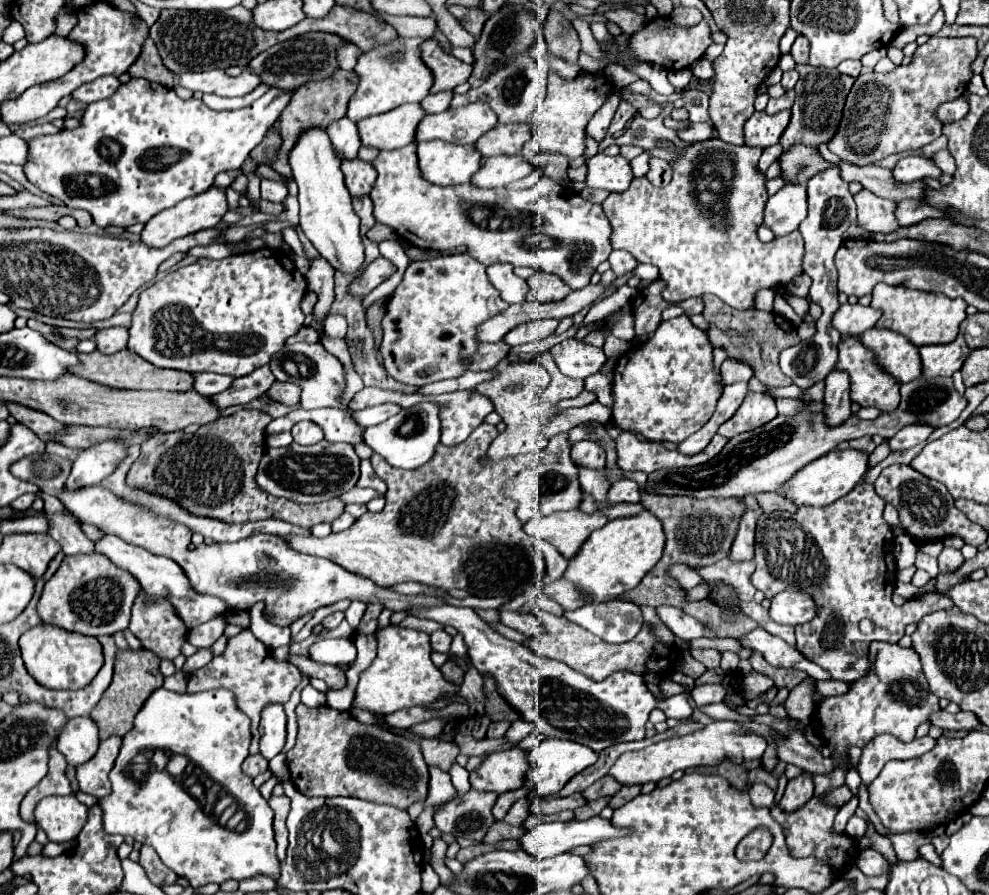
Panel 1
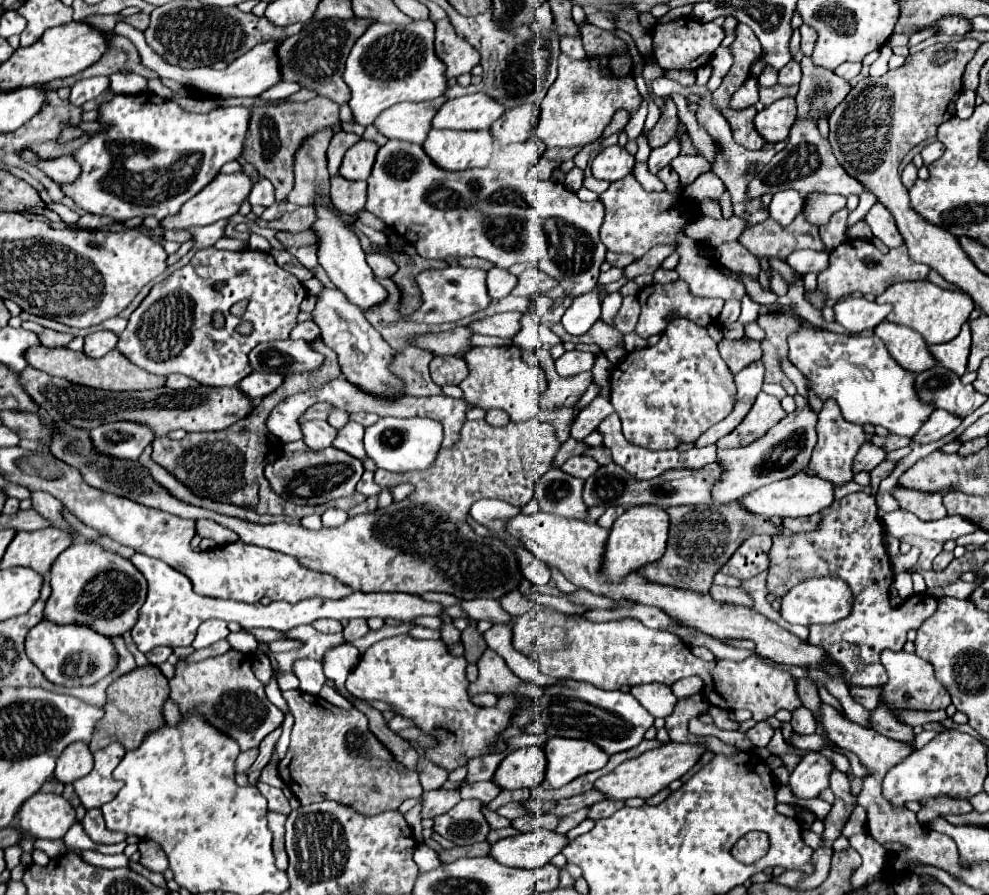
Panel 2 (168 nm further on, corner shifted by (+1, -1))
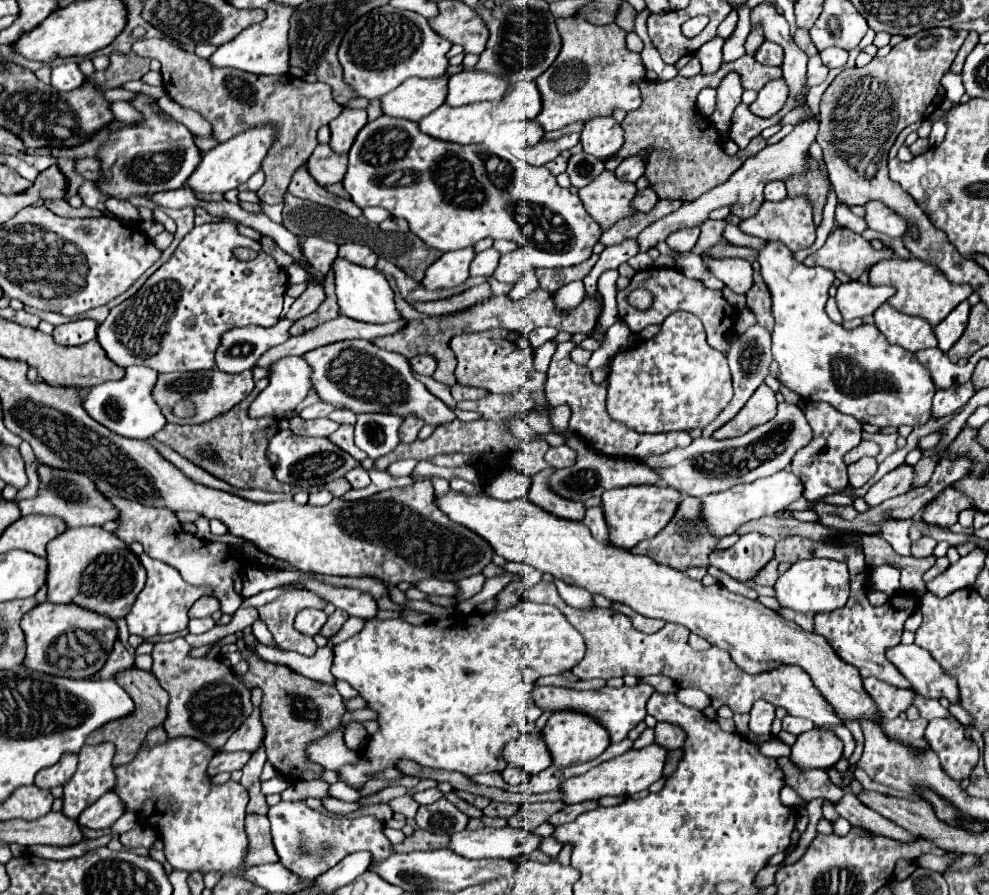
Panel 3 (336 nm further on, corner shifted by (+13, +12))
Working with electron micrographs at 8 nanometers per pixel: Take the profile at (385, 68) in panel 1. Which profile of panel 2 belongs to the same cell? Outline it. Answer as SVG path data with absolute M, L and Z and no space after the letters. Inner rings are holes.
M413 21L411 25L373 23L353 45L343 81L351 89L349 107L355 123L371 125L377 115L395 103L427 101L447 91L447 77L443 63L435 57L433 49L433 23Z

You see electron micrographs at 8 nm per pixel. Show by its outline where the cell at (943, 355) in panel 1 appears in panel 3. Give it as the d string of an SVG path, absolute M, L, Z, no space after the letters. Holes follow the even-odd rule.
M961 302L941 324L937 324L933 330L935 330L935 336L937 336L937 342L939 342L939 348L943 352L949 352L949 348L961 338L965 326L967 326L967 318L969 318L969 302Z

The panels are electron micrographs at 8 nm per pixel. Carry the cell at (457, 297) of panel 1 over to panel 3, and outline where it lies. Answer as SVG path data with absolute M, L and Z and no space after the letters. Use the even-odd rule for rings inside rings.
M473 248L453 250L443 254L437 262L433 262L423 278L425 290L443 290L451 286L459 286L469 278L469 264L473 260Z

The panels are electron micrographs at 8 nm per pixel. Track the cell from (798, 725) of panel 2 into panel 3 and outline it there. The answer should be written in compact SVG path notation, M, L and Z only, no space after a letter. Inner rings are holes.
M789 714L783 718L783 730L791 732L795 736L799 736L799 734L811 730L811 728L813 728L811 720L801 720L801 718L795 718L795 716L789 716Z

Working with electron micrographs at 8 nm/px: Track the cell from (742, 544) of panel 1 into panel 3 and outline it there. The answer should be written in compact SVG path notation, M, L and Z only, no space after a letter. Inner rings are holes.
M759 532L739 536L739 540L727 550L713 550L709 564L721 568L735 580L749 580L773 558L775 540Z

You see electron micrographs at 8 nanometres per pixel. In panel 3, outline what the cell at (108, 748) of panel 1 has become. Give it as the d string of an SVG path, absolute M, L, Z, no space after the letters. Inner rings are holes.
M103 742L97 746L83 746L79 750L79 766L69 782L65 782L63 812L65 816L77 820L83 808L91 806L105 792L113 790L113 754L115 746Z

